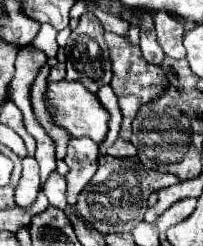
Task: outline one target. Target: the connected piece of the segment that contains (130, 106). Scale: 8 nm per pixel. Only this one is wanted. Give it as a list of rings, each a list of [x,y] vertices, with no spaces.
[[[104,33],[104,39],[106,39],[106,45],[110,49],[110,61],[112,61],[110,87],[114,89],[116,97],[118,97],[118,103],[120,103],[120,109],[122,109],[122,125],[120,125],[118,137],[130,141],[130,129],[132,129],[132,121],[134,121],[138,109],[146,101],[152,101],[154,97],[160,97],[166,91],[168,81],[166,81],[166,75],[162,71],[162,67],[152,65],[142,57],[140,45],[132,45],[126,37],[116,35],[116,33]]]

